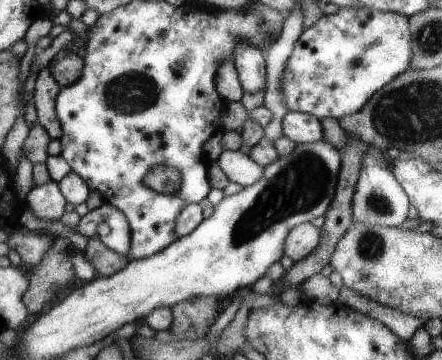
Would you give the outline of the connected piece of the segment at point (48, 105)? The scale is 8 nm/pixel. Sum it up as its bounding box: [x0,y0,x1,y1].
[32,67,62,139]

